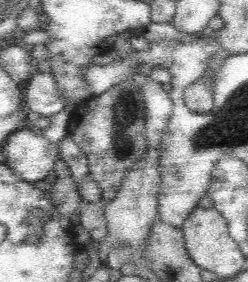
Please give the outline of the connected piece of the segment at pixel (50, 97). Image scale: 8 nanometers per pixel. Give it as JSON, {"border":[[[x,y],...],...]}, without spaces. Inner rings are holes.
{"border":[[[48,72],[32,74],[23,85],[23,90],[22,104],[29,112],[43,117],[56,115],[70,103],[68,98],[64,98],[54,76]]]}

